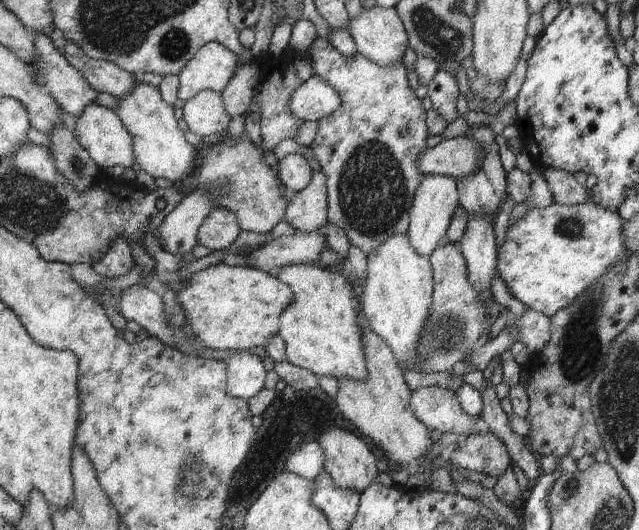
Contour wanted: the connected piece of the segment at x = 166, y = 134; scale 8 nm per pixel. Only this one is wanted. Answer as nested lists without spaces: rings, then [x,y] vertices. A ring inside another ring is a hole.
[[[138,78],[138,83],[131,88],[131,92],[118,99],[118,106],[113,111],[131,134],[135,162],[142,170],[153,178],[166,178],[172,184],[182,182],[191,175],[197,165],[198,150],[184,138],[183,131],[178,128],[174,108],[164,102],[158,87]]]

